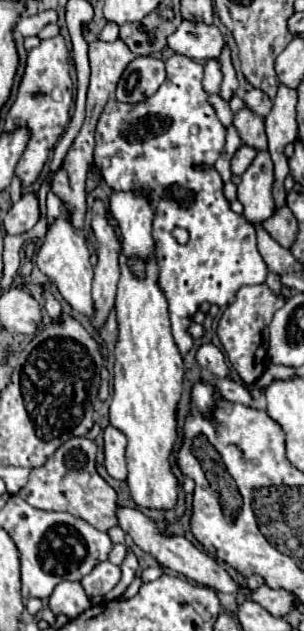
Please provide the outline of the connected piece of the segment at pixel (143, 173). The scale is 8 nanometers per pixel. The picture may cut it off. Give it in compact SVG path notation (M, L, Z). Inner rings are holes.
M173 55L165 61L165 71L167 79L151 99L135 105L109 99L101 121L97 123L95 165L113 191L147 191L147 195L151 197L151 205L155 211L155 259L159 267L157 283L167 299L173 339L181 355L185 355L193 347L193 337L187 333L187 327L191 325L191 315L199 309L199 305L203 301L219 307L233 303L239 287L265 283L269 269L257 251L255 227L251 227L243 219L243 215L231 211L229 201L223 195L221 175L213 167L225 147L225 127L217 119L215 109L209 103L209 95L203 89L203 65L189 57ZM175 227L185 227L189 231L187 245L177 243L177 239L173 237Z

